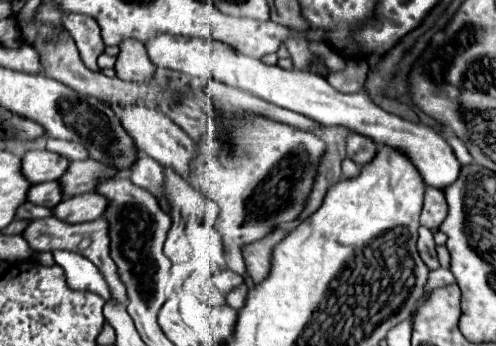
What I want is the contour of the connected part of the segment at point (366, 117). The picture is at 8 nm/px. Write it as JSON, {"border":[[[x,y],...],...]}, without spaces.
{"border":[[[156,34],[150,40],[146,40],[146,52],[150,60],[160,68],[170,68],[184,72],[190,78],[200,76],[202,80],[214,78],[222,84],[246,90],[266,102],[272,102],[276,106],[288,108],[292,112],[304,114],[312,120],[316,120],[322,126],[344,126],[350,132],[356,132],[360,136],[372,138],[376,144],[386,144],[390,148],[396,148],[420,172],[426,184],[444,188],[452,184],[458,178],[460,162],[456,160],[450,144],[442,138],[442,134],[426,124],[416,124],[410,120],[404,120],[396,114],[390,114],[382,110],[368,94],[368,90],[362,86],[354,94],[344,94],[332,88],[326,78],[302,72],[302,70],[284,70],[280,66],[268,66],[258,58],[250,58],[240,54],[238,50],[230,48],[224,42],[210,40],[210,38],[188,38],[188,36],[172,36],[172,34]]]}

